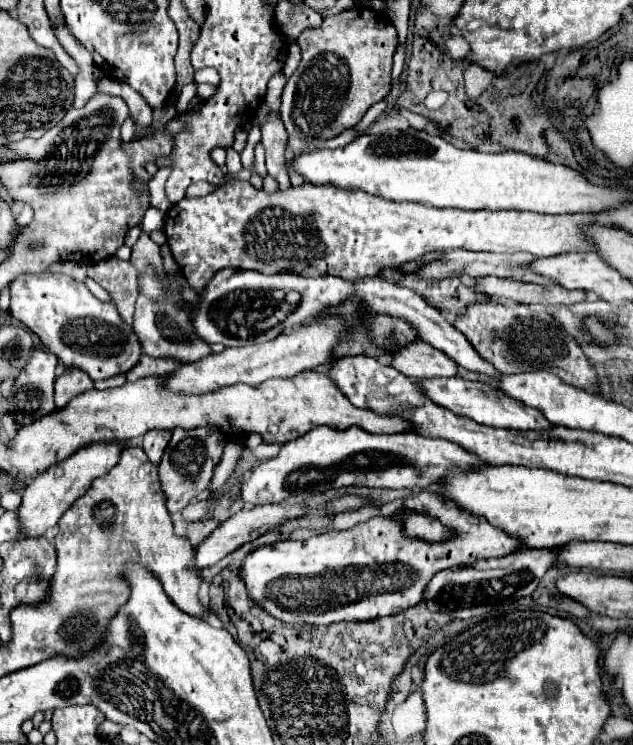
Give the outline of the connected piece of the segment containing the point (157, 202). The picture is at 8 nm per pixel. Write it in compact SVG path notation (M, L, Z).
M171 166L159 168L158 172L151 179L148 186L151 206L161 210L163 213L167 213L169 208L172 206L165 194L165 183L170 173Z

